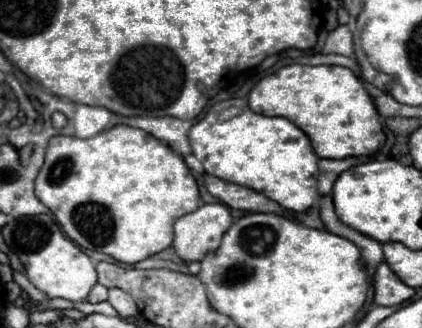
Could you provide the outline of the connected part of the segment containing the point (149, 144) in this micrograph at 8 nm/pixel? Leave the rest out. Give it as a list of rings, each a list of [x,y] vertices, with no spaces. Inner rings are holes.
[[[78,105],[74,117],[76,137],[56,135],[50,139],[46,161],[36,177],[36,197],[54,213],[66,235],[80,247],[106,253],[126,265],[134,265],[172,245],[174,221],[198,209],[198,183],[186,163],[166,143],[128,125],[106,129],[108,123],[108,109]]]

